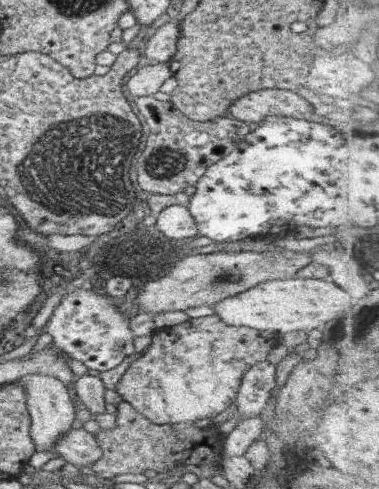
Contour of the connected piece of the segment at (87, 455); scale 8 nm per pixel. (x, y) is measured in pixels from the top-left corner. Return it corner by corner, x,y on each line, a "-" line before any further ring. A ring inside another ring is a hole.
69,428
53,447
66,462
74,466
90,466
101,457
101,450
94,435
84,429

